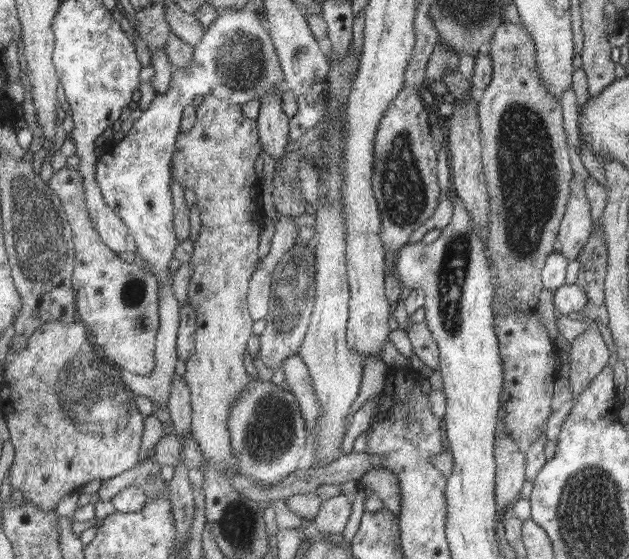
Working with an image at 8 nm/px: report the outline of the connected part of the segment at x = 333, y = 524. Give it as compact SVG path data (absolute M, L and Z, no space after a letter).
M345 496L323 500L313 519L313 525L322 536L329 532L342 532L350 518L352 508L353 505L345 499Z

